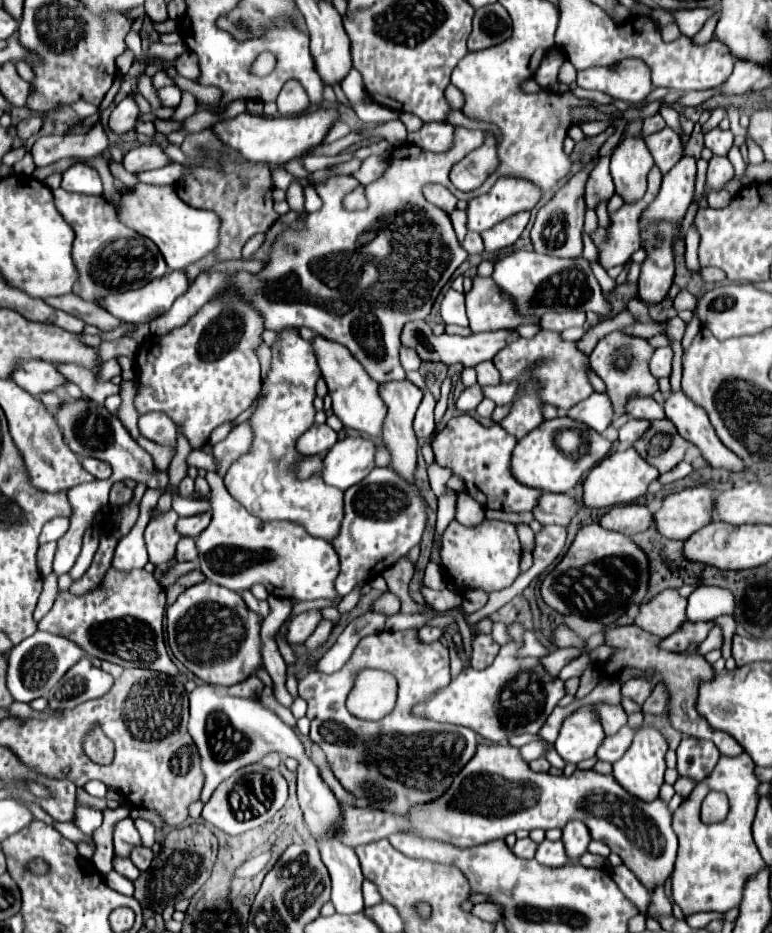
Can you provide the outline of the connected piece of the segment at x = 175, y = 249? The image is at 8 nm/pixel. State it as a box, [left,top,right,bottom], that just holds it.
[117,184,221,270]

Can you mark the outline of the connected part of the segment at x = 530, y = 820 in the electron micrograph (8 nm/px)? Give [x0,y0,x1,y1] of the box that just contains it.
[341,744,677,890]

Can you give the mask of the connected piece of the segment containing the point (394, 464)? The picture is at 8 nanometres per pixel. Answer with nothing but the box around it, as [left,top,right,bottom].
[379,380,423,484]

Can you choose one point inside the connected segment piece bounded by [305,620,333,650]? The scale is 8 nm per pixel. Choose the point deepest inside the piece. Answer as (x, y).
(323, 630)

